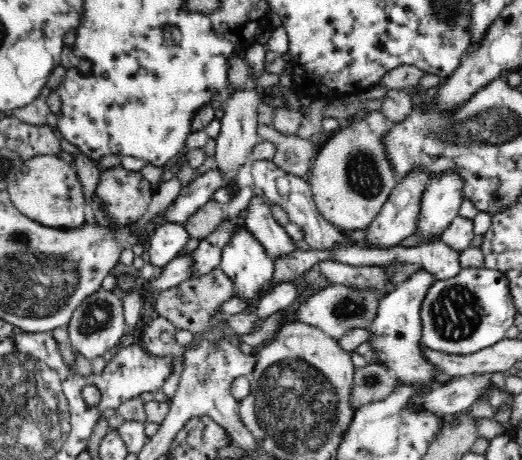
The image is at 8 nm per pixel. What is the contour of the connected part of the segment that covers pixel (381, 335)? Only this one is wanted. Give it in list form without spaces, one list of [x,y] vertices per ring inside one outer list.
[[[423,268],[417,269],[407,280],[397,285],[377,302],[377,316],[367,328],[372,332],[367,340],[371,341],[371,345],[375,347],[375,357],[379,357],[380,362],[396,376],[397,381],[424,386],[428,388],[428,391],[452,381],[452,378],[439,373],[435,366],[429,363],[429,358],[423,356],[418,345],[421,338],[421,304],[435,279],[429,271]]]

